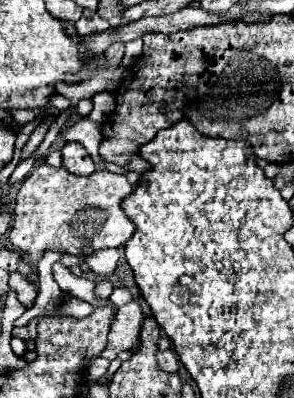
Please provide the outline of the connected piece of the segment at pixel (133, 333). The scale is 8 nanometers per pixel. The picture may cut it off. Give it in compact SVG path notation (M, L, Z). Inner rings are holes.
M129 302L129 304L119 308L119 314L113 320L111 330L109 330L107 346L101 352L103 358L113 360L113 358L117 358L119 352L129 350L133 346L133 342L141 330L141 324L137 324L139 318L143 318L143 312L141 312L141 306L137 302Z

